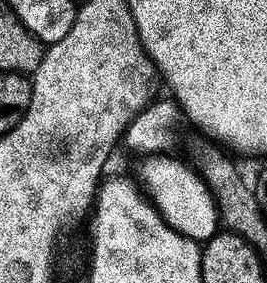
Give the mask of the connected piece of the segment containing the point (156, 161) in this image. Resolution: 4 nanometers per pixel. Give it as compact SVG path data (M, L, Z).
M165 153L146 156L138 166L137 181L144 187L147 198L153 202L160 216L173 230L180 232L193 242L204 244L213 234L219 233L218 209L214 197L193 165L181 162L178 158L170 158Z

